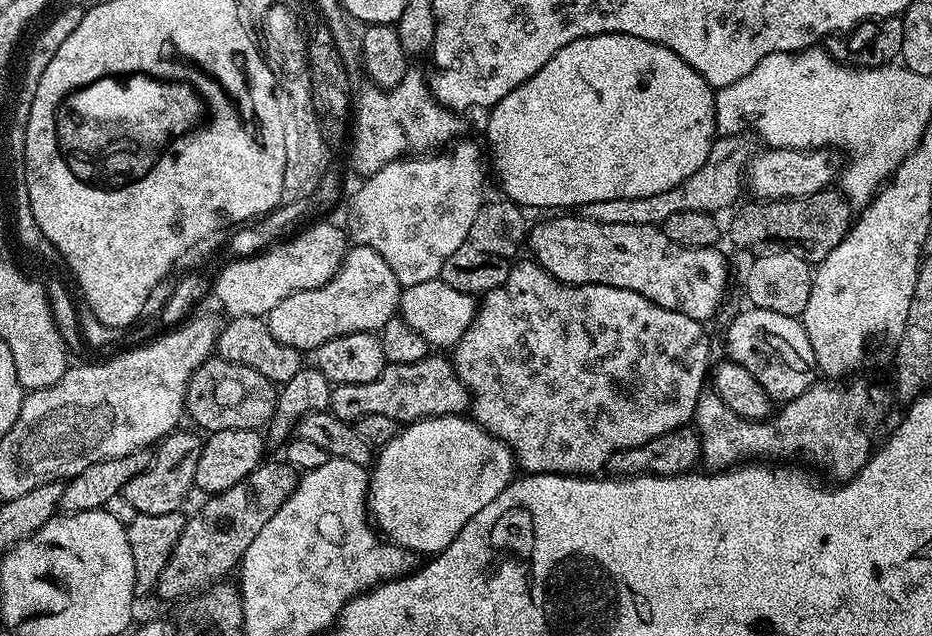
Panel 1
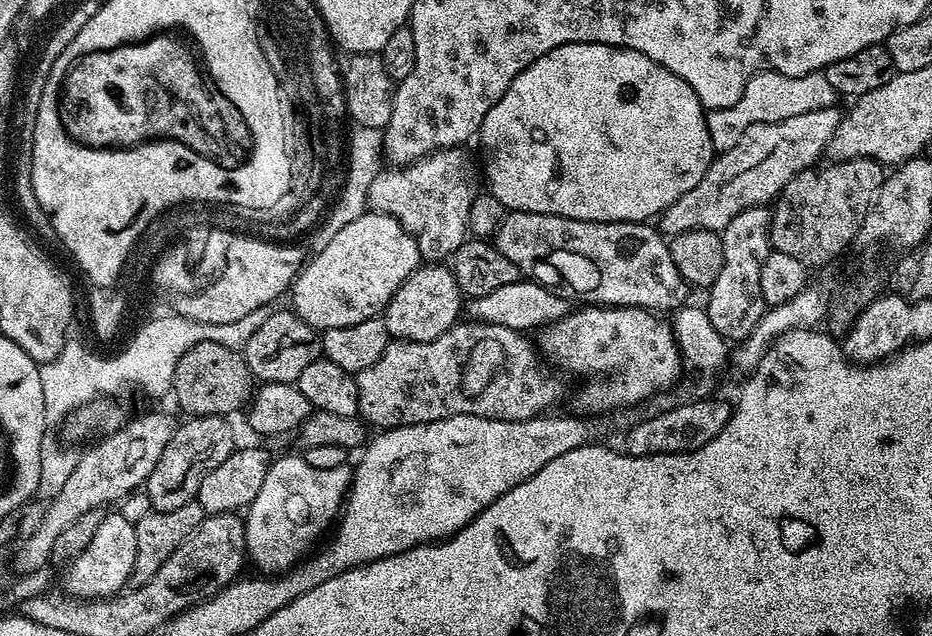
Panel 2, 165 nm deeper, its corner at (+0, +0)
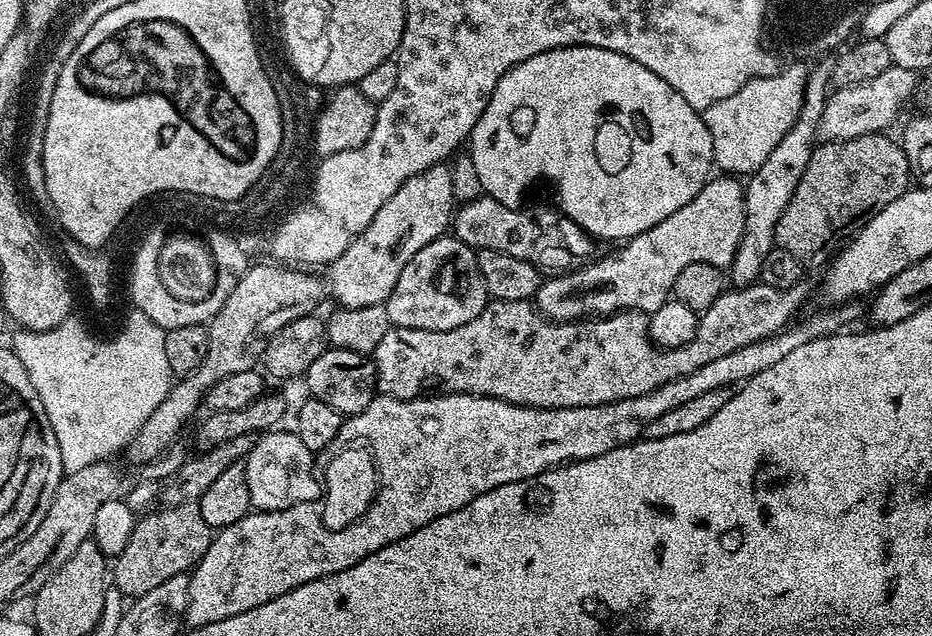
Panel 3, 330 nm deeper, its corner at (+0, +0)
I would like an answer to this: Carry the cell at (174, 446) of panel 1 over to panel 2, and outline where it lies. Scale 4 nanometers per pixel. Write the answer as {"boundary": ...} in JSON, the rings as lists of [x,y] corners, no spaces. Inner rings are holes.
{"boundary":[[[194,416],[185,421],[185,424],[181,423],[177,427],[170,442],[166,442],[166,450],[162,450],[162,458],[158,458],[158,466],[154,466],[154,470],[150,470],[146,481],[148,500],[152,503],[149,505],[158,512],[178,510],[178,506],[186,506],[186,502],[195,500],[198,486],[202,486],[202,478],[206,474],[210,474],[210,470],[214,470],[214,466],[218,466],[218,462],[226,462],[226,458],[230,458],[230,454],[238,447],[236,436],[232,433],[231,426],[228,425],[229,421],[223,416]]]}

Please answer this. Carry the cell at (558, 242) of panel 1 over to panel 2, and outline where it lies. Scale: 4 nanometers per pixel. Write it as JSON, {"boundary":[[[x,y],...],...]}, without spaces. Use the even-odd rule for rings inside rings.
{"boundary":[[[509,211],[502,226],[498,226],[494,243],[527,279],[546,285],[572,302],[580,300],[576,302],[614,308],[646,308],[657,314],[671,314],[690,300],[690,286],[682,274],[678,274],[674,258],[670,258],[668,240],[648,222],[586,222],[550,214]]]}

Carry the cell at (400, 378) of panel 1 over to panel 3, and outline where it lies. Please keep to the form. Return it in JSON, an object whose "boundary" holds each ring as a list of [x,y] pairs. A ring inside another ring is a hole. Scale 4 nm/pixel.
{"boundary":[[[759,282],[748,284],[745,288],[733,287],[725,290],[696,321],[696,333],[690,342],[686,342],[677,348],[662,348],[659,344],[653,344],[648,335],[649,313],[638,310],[625,310],[613,312],[610,316],[598,316],[582,320],[548,320],[535,307],[532,300],[494,300],[489,299],[487,306],[474,318],[474,322],[466,322],[466,326],[454,326],[454,330],[414,330],[413,328],[389,327],[388,332],[378,342],[378,350],[374,354],[376,365],[376,387],[383,395],[393,396],[399,400],[418,400],[429,394],[451,394],[465,392],[471,396],[493,396],[499,400],[505,400],[511,404],[517,404],[523,408],[577,408],[578,406],[602,406],[610,402],[618,402],[626,398],[638,398],[642,394],[650,394],[650,390],[658,390],[666,382],[674,382],[674,378],[686,378],[686,374],[694,374],[701,366],[715,362],[717,358],[723,358],[725,354],[734,354],[734,350],[742,350],[742,346],[750,346],[762,338],[772,336],[774,333],[789,327],[792,315],[800,308],[800,303],[807,298],[808,292],[803,283],[795,284],[786,290],[774,290],[774,286],[766,286]]]}

